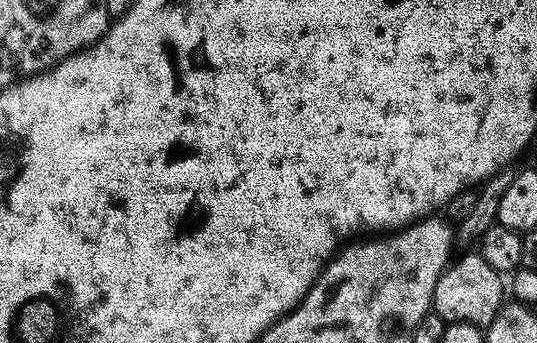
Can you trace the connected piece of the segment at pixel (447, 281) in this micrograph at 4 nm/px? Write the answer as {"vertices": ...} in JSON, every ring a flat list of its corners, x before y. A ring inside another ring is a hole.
{"vertices":[[479,254,453,259,434,286,432,308,435,315,449,324,491,324,506,300,506,284,500,280,503,280,501,273,495,272]]}

